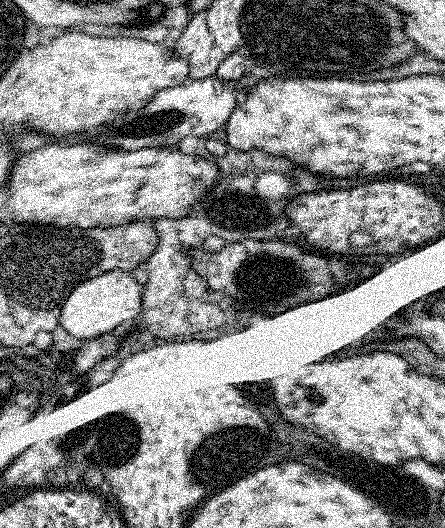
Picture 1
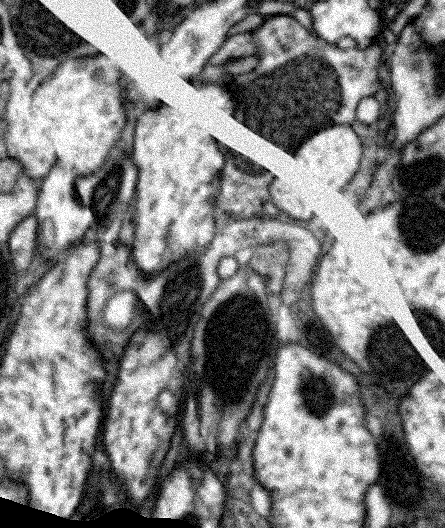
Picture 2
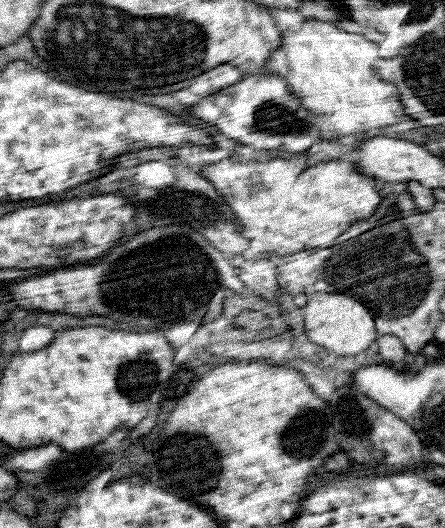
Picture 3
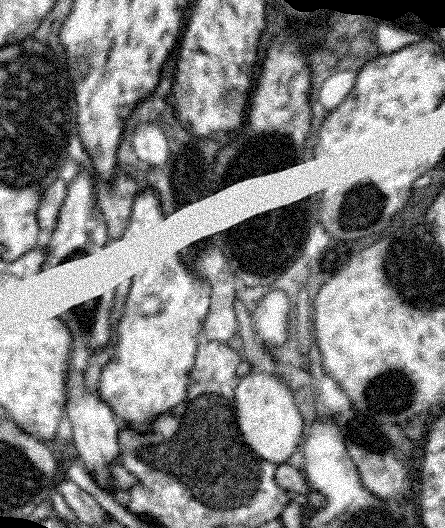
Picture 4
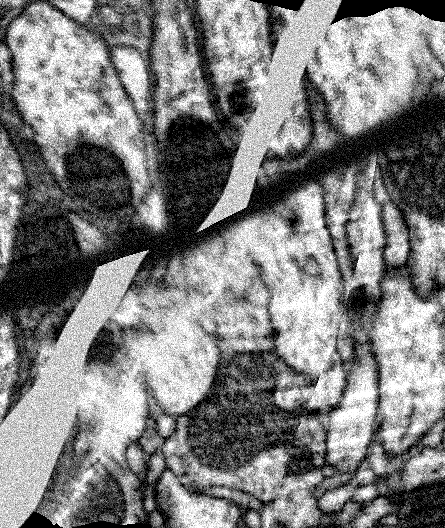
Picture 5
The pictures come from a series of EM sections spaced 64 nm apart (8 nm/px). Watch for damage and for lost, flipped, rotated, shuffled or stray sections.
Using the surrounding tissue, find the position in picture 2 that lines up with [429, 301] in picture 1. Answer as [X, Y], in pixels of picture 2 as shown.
[179, 461]

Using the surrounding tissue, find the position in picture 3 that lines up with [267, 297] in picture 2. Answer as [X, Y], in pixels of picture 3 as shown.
[206, 326]

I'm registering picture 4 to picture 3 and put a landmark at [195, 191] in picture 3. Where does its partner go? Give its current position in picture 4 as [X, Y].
[169, 205]

